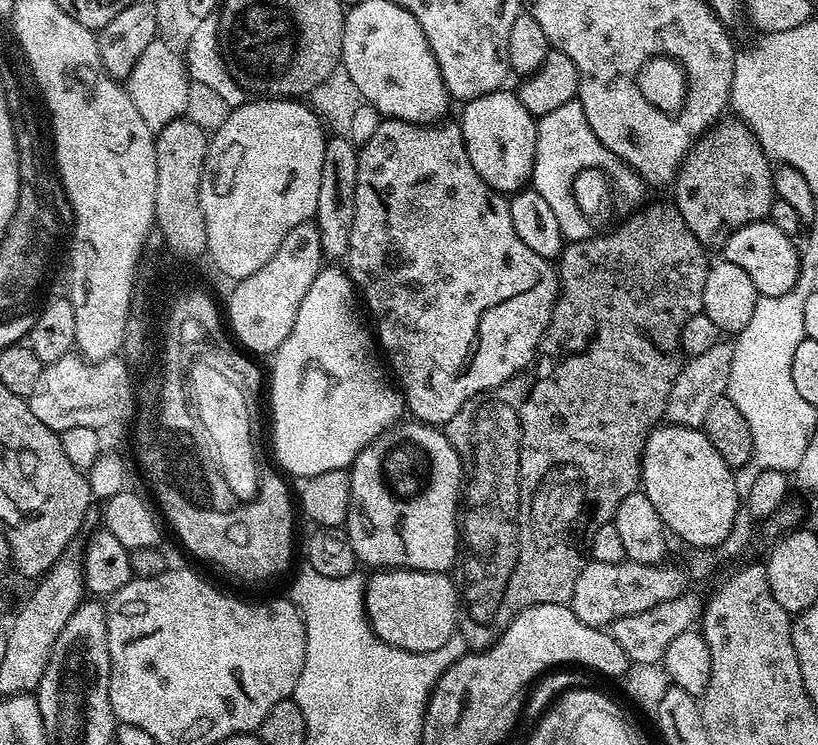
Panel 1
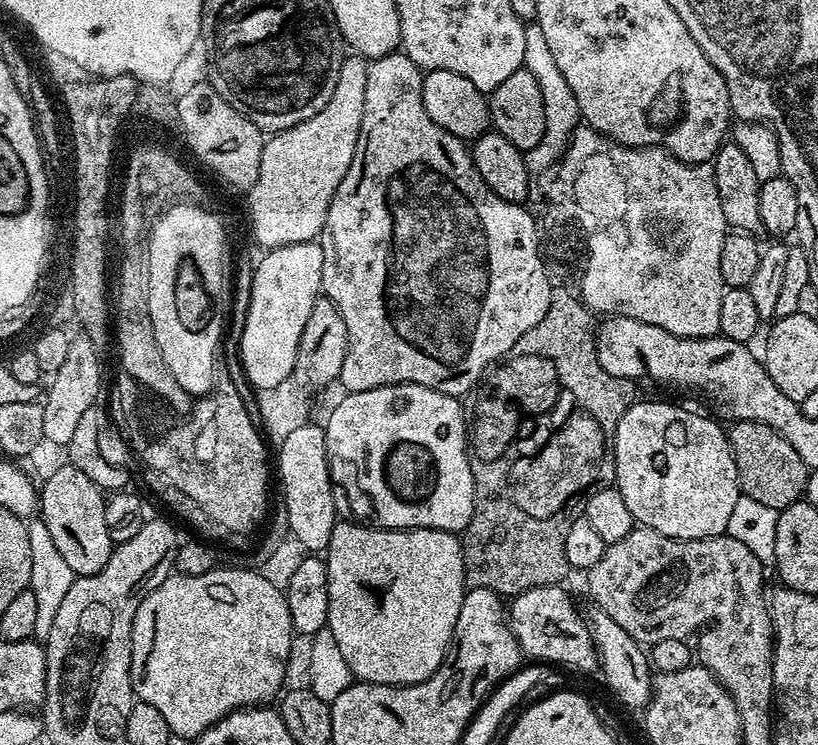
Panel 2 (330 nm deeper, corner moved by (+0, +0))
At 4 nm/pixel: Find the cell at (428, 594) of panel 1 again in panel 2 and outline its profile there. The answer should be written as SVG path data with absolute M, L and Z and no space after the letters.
M338 522L334 526L334 534L330 534L330 546L326 553L328 566L328 623L330 634L334 634L334 642L338 642L338 650L342 650L342 658L346 658L346 666L350 666L353 677L365 684L417 684L431 676L442 666L448 648L452 644L454 626L458 622L458 614L462 610L462 598L466 591L464 582L464 555L460 549L462 540L457 533L443 532L433 528L377 528L364 522Z

